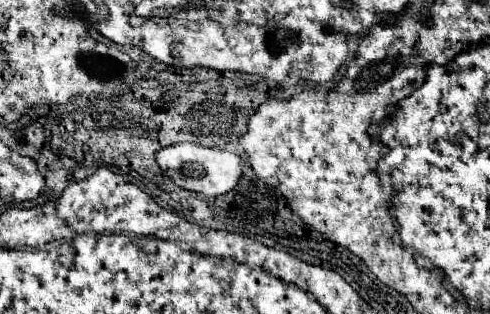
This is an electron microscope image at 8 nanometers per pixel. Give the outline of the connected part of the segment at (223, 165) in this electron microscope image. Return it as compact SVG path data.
M179 143L165 147L157 153L157 163L165 175L171 177L171 181L183 189L203 193L207 197L219 197L231 189L237 187L241 175L243 175L243 161L235 153L219 151L221 149L207 149L193 143Z

